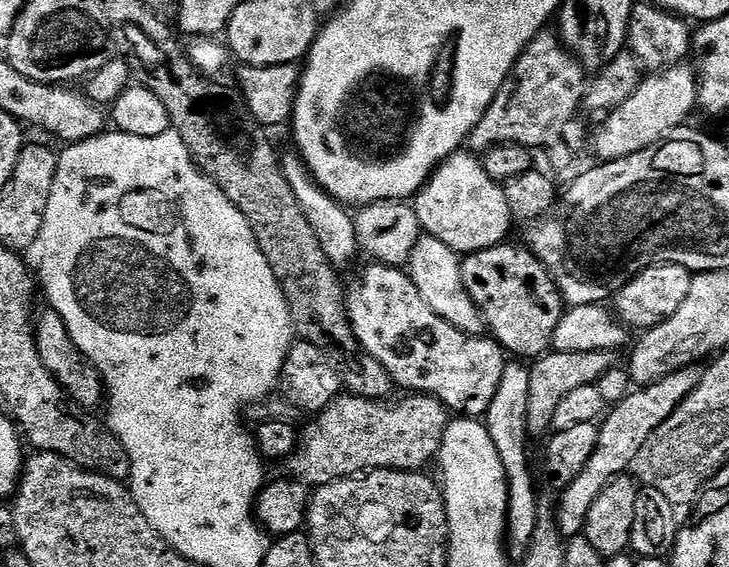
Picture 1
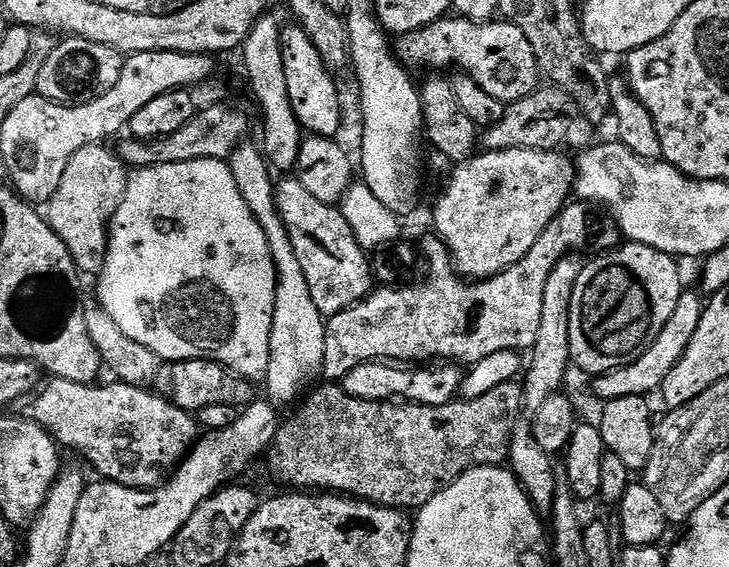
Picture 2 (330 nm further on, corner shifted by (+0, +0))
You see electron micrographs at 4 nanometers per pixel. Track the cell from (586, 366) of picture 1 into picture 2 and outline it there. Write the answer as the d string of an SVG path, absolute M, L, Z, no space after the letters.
M681 291L678 306L674 310L674 314L670 314L670 322L666 322L662 334L658 334L658 338L654 338L652 345L646 350L646 354L642 354L632 364L604 372L591 381L592 392L600 399L600 402L607 402L614 398L630 398L631 396L648 398L651 397L651 392L653 395L659 390L662 382L666 382L666 374L670 374L670 370L674 370L674 366L678 366L678 358L682 358L682 354L686 354L686 346L690 346L690 338L694 338L694 333L698 331L698 322L702 322L706 300L699 291L697 292Z

